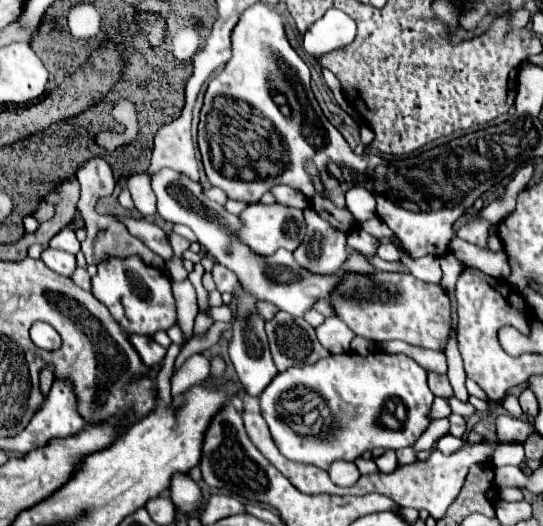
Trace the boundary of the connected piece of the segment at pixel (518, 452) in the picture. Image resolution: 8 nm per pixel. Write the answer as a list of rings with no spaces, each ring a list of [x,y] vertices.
[[[505,443],[495,449],[492,456],[492,463],[495,467],[507,465],[518,466],[525,460],[525,452],[522,444]]]

